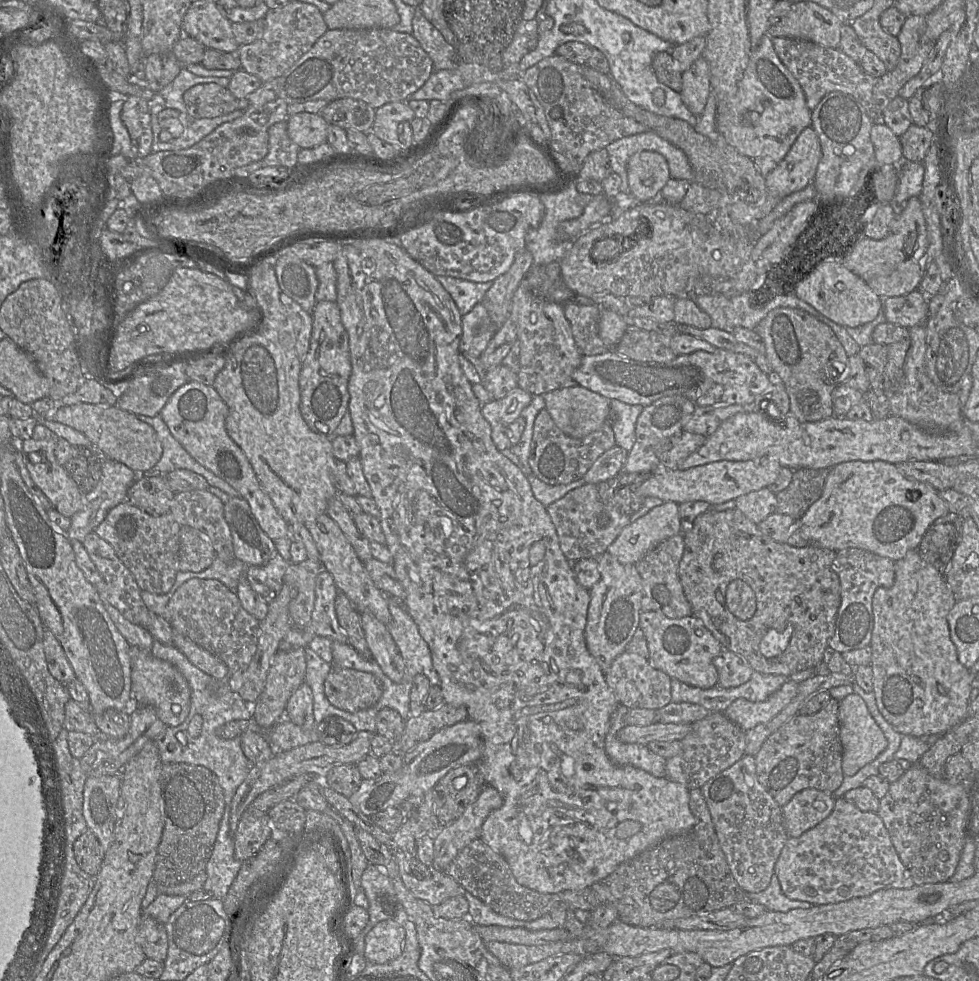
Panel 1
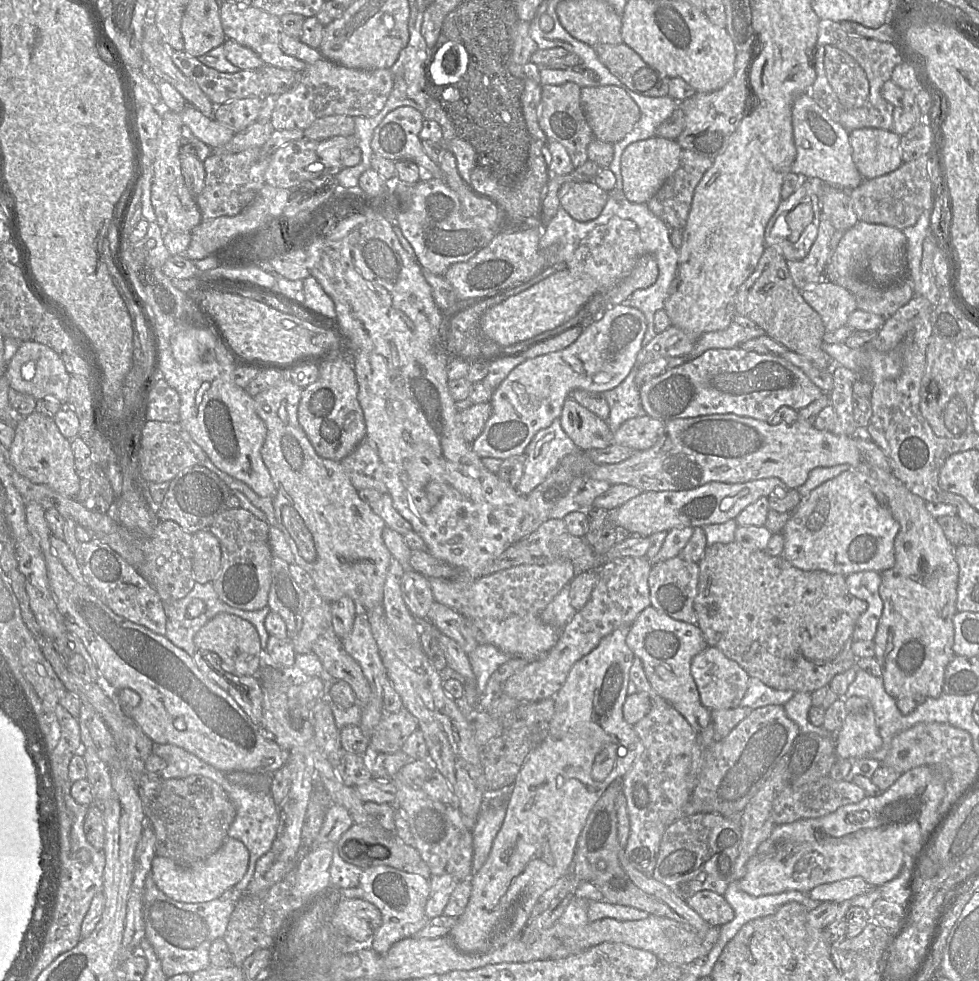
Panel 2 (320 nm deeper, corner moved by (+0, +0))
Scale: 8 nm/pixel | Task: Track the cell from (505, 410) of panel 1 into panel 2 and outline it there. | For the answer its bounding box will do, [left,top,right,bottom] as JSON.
[471,303,647,460]

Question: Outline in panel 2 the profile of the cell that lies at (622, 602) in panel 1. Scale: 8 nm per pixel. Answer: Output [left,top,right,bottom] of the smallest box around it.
[448,627,642,953]

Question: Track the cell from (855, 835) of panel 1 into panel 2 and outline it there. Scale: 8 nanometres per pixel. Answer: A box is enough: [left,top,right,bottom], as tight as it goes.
[808,876,880,902]

